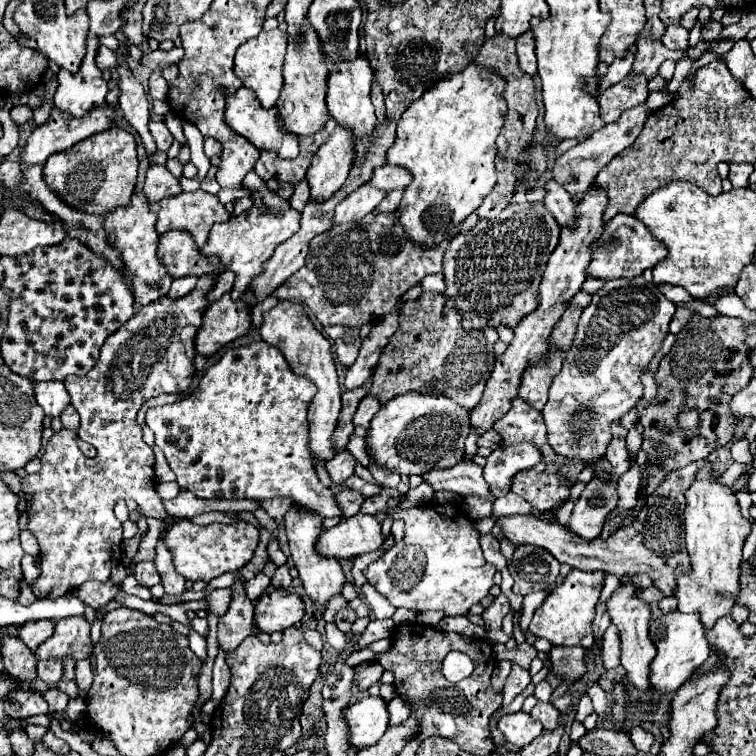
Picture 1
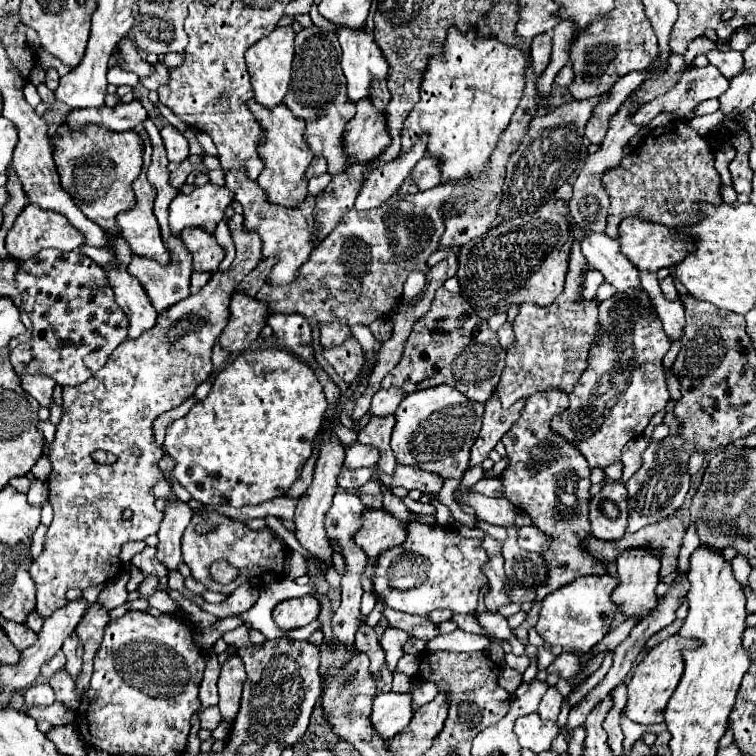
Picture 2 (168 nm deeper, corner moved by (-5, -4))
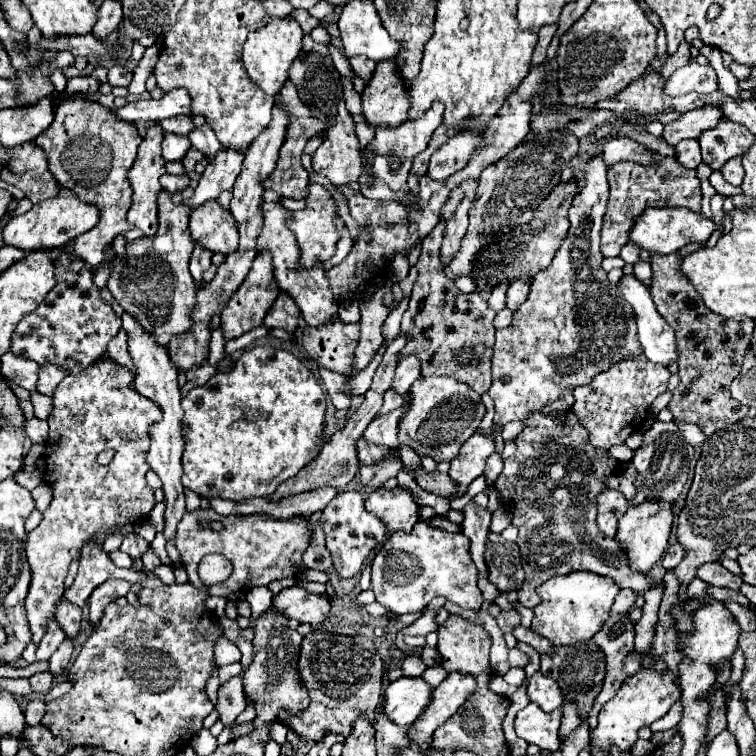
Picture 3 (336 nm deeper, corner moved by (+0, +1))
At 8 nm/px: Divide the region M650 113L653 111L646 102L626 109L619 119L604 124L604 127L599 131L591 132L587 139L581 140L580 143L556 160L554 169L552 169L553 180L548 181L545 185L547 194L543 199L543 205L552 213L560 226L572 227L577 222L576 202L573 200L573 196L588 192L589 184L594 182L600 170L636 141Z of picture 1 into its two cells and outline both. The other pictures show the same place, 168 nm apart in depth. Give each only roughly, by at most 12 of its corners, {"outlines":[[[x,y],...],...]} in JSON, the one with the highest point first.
{"outlines":[[[644,102],[591,132],[556,160],[553,180],[570,196],[636,141]],[[556,180],[548,181],[543,205],[560,226],[577,222],[576,202]]]}

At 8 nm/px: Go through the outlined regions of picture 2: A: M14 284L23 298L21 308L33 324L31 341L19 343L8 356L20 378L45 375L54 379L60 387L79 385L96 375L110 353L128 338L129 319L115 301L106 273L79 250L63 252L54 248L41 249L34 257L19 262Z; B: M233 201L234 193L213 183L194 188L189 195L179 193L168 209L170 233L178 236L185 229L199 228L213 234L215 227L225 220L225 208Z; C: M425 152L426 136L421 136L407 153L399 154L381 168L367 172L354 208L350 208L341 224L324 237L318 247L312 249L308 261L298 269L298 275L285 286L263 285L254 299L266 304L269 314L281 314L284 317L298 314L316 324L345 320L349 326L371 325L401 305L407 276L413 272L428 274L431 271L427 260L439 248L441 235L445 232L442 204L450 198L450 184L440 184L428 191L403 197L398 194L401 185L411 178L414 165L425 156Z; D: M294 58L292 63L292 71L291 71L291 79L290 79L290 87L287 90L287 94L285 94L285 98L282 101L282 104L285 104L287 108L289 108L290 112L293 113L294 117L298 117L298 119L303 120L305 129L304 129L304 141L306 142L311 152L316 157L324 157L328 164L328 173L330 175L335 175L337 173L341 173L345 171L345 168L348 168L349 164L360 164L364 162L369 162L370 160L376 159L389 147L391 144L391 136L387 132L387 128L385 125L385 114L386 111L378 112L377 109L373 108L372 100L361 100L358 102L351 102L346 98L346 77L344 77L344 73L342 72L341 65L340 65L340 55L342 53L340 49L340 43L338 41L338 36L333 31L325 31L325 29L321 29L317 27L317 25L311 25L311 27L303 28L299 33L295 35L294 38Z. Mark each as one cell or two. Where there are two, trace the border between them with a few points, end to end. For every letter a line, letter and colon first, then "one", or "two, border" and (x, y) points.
A: one
B: one
C: two, border (397, 194), (393, 194), (374, 208), (354, 209)
D: two, border (356, 102), (355, 111), (344, 125), (341, 136), (342, 151), (349, 163)

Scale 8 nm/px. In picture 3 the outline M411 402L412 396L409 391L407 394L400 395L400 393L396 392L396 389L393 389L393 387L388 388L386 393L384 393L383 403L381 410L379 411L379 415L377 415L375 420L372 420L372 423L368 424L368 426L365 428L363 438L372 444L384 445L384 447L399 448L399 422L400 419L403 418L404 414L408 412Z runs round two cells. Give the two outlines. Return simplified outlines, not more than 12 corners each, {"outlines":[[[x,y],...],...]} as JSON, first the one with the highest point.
{"outlines":[[[393,387],[384,393],[379,415],[399,408],[403,395]],[[412,396],[399,408],[377,415],[363,438],[372,444],[399,448],[399,422]]]}

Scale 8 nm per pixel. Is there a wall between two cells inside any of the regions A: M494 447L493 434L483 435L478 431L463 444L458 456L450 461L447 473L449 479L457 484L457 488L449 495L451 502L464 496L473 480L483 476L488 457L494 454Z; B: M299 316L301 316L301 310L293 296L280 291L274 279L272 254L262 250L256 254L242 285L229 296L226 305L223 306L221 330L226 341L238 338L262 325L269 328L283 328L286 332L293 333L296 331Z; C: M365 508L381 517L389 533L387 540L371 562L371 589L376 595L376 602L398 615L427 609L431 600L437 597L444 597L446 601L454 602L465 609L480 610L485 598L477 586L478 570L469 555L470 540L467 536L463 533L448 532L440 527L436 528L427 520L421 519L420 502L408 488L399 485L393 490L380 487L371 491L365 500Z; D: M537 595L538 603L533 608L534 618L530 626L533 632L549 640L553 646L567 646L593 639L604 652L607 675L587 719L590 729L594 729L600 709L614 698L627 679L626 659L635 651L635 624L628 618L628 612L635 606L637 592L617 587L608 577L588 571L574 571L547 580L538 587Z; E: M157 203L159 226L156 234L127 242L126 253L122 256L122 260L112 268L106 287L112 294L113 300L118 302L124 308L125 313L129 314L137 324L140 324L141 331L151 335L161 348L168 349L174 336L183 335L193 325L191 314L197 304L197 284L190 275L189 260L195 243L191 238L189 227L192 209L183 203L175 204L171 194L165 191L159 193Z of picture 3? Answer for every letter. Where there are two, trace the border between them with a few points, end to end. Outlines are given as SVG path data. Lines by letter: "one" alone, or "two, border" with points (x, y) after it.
A: one
B: two, border (280, 291), (267, 309), (262, 320), (263, 324)
C: two, border (420, 518), (410, 530), (398, 530), (389, 533)
D: two, border (620, 588), (609, 608), (608, 617), (593, 635), (593, 638)
E: one

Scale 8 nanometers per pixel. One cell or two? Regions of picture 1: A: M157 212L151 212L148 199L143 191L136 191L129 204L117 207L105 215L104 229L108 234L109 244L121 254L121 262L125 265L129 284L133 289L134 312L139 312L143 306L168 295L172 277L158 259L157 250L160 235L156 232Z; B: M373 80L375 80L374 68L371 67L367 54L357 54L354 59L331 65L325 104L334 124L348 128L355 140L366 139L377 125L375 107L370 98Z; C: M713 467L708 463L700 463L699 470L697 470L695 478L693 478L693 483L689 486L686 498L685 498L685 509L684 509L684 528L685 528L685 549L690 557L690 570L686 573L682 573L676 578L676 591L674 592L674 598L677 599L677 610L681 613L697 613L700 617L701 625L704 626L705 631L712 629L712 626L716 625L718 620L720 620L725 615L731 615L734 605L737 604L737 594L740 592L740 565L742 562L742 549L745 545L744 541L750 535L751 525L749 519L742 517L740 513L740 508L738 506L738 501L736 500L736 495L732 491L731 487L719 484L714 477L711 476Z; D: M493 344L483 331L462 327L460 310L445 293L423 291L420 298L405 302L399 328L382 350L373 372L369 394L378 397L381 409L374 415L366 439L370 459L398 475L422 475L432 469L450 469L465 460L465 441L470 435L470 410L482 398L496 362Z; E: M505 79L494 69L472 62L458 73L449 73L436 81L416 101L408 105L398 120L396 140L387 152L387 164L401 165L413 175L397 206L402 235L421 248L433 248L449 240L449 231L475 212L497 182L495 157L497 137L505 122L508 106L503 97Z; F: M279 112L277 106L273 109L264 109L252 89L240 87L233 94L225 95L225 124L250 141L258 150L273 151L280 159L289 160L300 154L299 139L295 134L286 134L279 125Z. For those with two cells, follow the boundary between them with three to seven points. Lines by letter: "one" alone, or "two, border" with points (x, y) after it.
A: one
B: one
C: one
D: two, border (383, 404), (397, 394), (419, 390), (437, 392), (449, 396), (469, 410)
E: one
F: one

